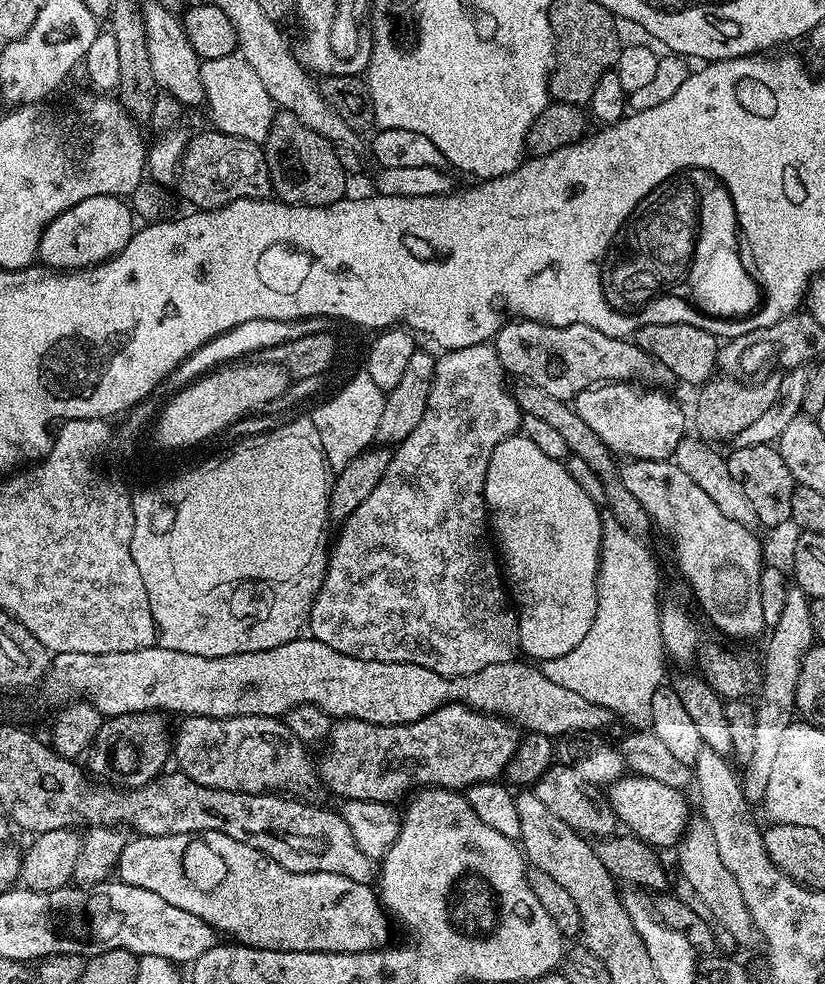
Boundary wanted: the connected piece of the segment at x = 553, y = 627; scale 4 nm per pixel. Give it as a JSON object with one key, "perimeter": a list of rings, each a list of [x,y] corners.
{"perimeter":[[[517,434],[506,437],[502,442],[498,442],[498,446],[494,446],[494,454],[490,454],[490,466],[486,470],[484,505],[488,508],[490,532],[494,537],[494,547],[498,553],[499,563],[502,565],[502,575],[510,593],[510,600],[516,610],[520,650],[532,662],[553,660],[554,658],[562,658],[562,654],[570,654],[570,650],[574,650],[574,646],[578,646],[578,642],[582,642],[582,638],[586,638],[586,633],[594,622],[594,614],[598,606],[596,575],[600,572],[602,545],[604,543],[602,522],[600,521],[602,508],[599,503],[596,505],[592,501],[591,494],[568,473],[568,466],[567,463],[550,458],[547,454],[542,454],[542,450],[538,450],[538,446],[534,446],[534,442],[530,442],[530,438],[526,438],[523,434]]]}

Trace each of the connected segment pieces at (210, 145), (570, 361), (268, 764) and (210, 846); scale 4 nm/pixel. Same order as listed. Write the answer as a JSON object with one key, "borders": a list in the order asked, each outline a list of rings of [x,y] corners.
{"borders":[[[[215,130],[191,137],[181,156],[175,187],[196,210],[221,208],[235,200],[259,200],[272,192],[272,179],[266,166],[264,149],[259,144]]],[[[512,318],[496,333],[494,347],[505,373],[513,372],[521,381],[542,386],[546,394],[569,402],[575,401],[582,390],[598,384],[639,382],[644,386],[668,386],[664,384],[674,380],[658,358],[646,354],[631,339],[607,336],[602,330],[594,330],[594,326],[550,326]]],[[[184,716],[181,719],[180,729],[175,729],[174,732],[174,764],[181,772],[185,772],[188,777],[194,782],[198,782],[202,786],[210,786],[218,790],[234,790],[235,792],[274,792],[277,794],[291,794],[296,798],[307,797],[307,792],[311,790],[315,784],[318,784],[318,772],[312,764],[308,761],[306,753],[306,745],[293,734],[288,728],[287,723],[283,719],[274,716],[235,716],[234,718],[210,718],[209,716]]],[[[187,832],[186,834],[166,834],[165,836],[141,836],[129,839],[125,843],[120,860],[116,863],[116,872],[122,882],[130,886],[142,886],[142,890],[150,890],[158,894],[170,906],[178,906],[178,910],[186,910],[202,922],[206,922],[217,933],[226,935],[233,941],[241,944],[249,944],[251,948],[269,948],[270,950],[282,950],[283,952],[373,952],[375,948],[385,947],[388,940],[389,913],[386,911],[377,889],[372,884],[359,884],[342,874],[326,874],[325,872],[291,872],[278,862],[274,862],[269,856],[264,856],[254,846],[246,846],[246,842],[238,842],[236,838],[230,838],[228,834],[221,832]]]]}

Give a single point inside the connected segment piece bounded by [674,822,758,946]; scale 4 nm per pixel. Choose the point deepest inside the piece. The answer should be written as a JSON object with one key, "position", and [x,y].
{"position":[700,864]}

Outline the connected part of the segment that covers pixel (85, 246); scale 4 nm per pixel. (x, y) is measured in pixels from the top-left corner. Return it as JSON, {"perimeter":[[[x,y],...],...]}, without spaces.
{"perimeter":[[[95,196],[78,202],[70,210],[58,214],[44,228],[38,260],[53,270],[79,270],[103,264],[116,256],[130,242],[134,231],[134,213],[119,196]]]}

